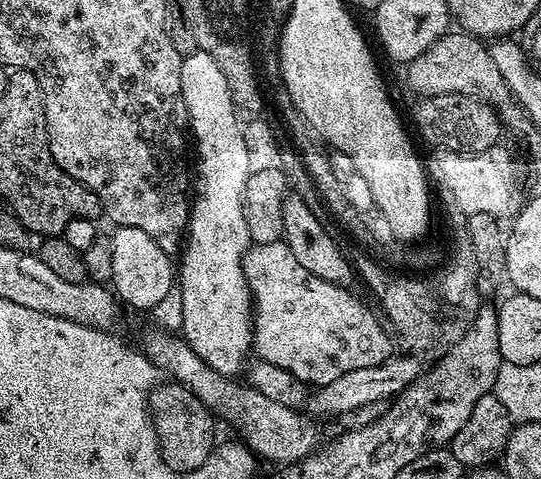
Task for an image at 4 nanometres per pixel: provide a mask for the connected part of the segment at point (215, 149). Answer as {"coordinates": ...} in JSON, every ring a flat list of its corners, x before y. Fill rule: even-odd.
{"coordinates":[[196,49,194,54,184,57,181,64,181,96,185,100,185,108,187,109,187,117,189,119,189,130,193,135,193,150,199,153,199,199,194,199,193,205,189,210,189,233,186,235,186,245,182,247,181,255,183,259,177,262,177,285,181,290,182,299,184,300,183,308,183,325,181,327,181,337,184,342,188,342,193,348,193,352,197,352,201,356,201,360,205,360,215,369,218,374,235,376,240,373,241,366,238,366,239,354,243,354,249,350,249,343,253,338,253,299,251,297,251,289,245,280,245,272,243,271,243,256,247,253,252,245,249,236,249,224,245,224,245,212,243,211,243,192,245,184,249,180,251,170,249,166,249,152,247,151,245,140,243,139,243,127,241,119,239,120,235,101,229,96,229,84,225,84,225,75,221,73,221,68,217,64,217,60,213,60,213,56,206,54,204,50]]}

